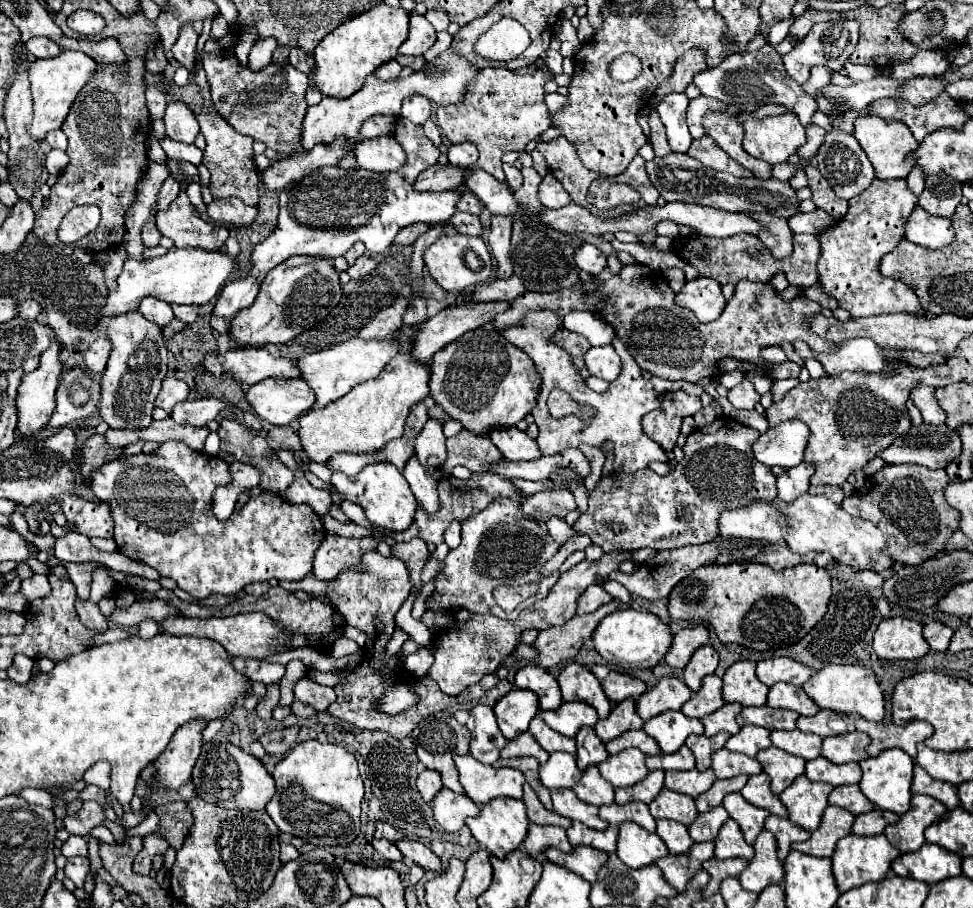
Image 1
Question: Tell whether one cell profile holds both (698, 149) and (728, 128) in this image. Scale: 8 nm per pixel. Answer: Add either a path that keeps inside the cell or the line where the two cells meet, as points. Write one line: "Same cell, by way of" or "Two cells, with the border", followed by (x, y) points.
Two cells, with the border (705, 134), (709, 135), (716, 142), (716, 145), (732, 157), (734, 161), (749, 169), (753, 176)

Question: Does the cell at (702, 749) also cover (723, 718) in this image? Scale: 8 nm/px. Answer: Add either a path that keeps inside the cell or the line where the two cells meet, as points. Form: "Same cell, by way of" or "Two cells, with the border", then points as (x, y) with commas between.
Two cells, with the border (704, 734), (706, 737), (709, 738), (715, 737), (718, 733), (721, 732), (728, 732), (731, 733), (731, 735)

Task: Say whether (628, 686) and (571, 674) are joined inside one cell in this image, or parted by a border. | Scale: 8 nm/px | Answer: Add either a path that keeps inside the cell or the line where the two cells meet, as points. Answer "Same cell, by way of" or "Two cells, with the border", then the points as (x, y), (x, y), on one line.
Two cells, with the border (590, 668), (590, 671), (600, 682), (606, 697), (614, 705)

